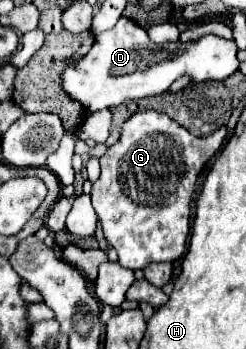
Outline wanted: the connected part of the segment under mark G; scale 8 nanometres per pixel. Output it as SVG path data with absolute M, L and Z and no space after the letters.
M143 111L143 113L133 113L131 119L125 121L123 131L121 131L121 139L109 147L109 151L101 157L101 177L93 183L91 189L91 201L93 207L99 215L99 221L103 225L103 235L107 239L107 243L119 253L119 265L127 267L127 269L145 269L149 263L165 263L165 261L177 261L179 257L183 257L185 249L187 249L187 237L191 233L191 199L195 193L195 183L201 175L201 171L205 169L205 165L217 155L217 151L221 149L223 141L227 137L227 127L219 127L217 131L213 131L207 137L195 137L193 133L189 133L185 127L181 127L179 123L175 123L171 117L167 117L165 113L157 113L157 111Z

